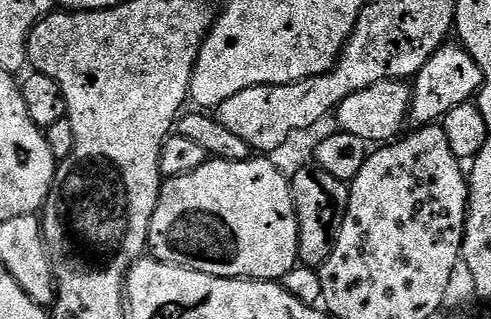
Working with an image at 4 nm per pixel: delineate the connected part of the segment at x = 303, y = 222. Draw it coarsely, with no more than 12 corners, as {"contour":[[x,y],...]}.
{"contour":[[309,163],[291,174],[298,261],[330,259],[348,185]]}

